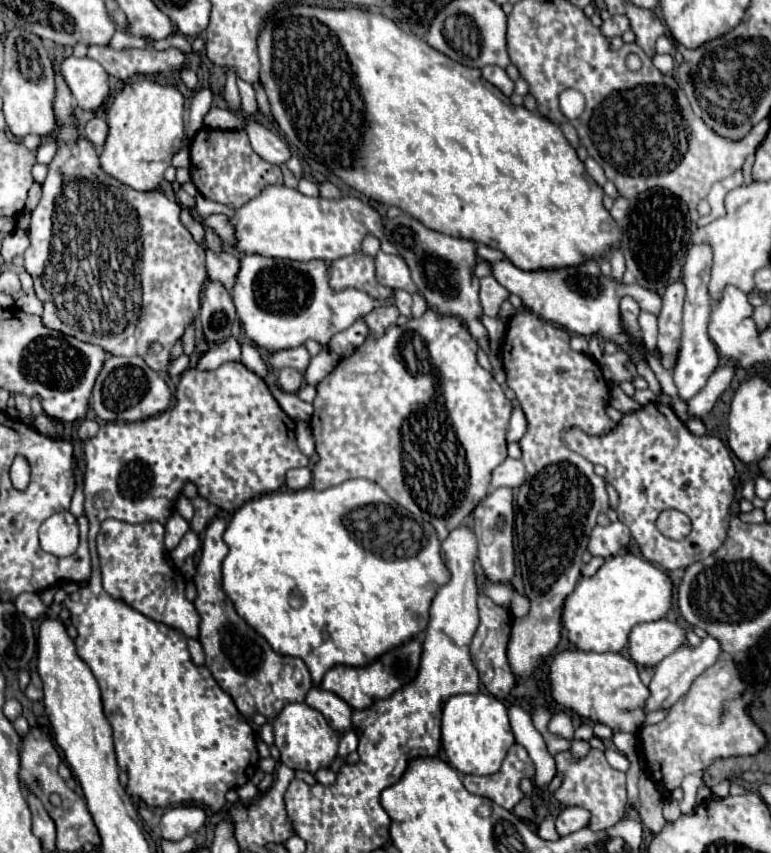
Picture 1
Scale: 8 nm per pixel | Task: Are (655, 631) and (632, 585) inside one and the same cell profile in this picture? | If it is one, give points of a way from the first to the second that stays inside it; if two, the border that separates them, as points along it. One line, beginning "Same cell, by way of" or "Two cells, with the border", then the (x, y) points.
Two cells, with the border (626, 652), (629, 644), (629, 635), (634, 626), (668, 617)

